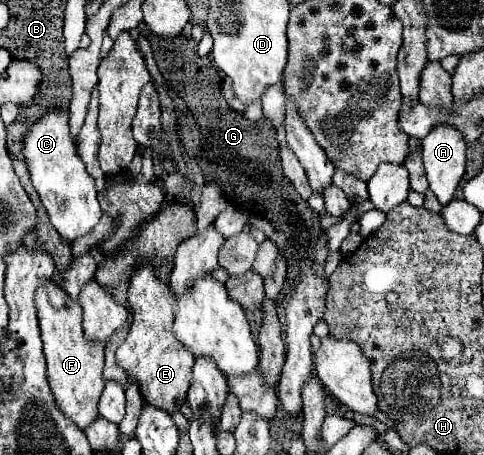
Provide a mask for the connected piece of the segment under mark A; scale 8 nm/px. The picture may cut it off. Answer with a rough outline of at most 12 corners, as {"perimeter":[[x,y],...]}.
{"perimeter":[[455,126],[423,138],[431,192],[445,206],[465,174],[465,142]]}

